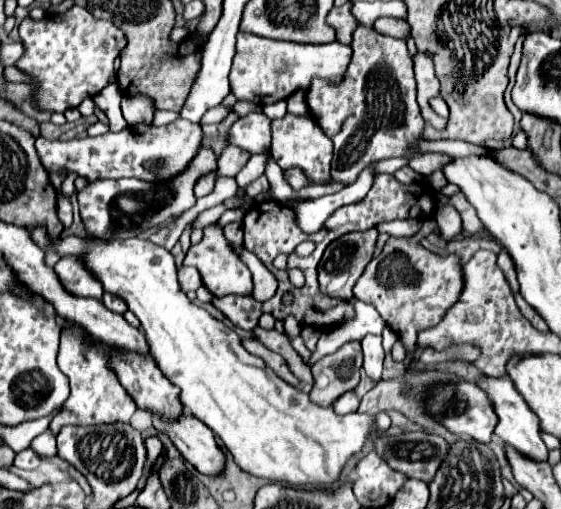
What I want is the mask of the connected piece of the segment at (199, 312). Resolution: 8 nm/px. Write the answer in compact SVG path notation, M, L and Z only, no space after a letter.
M42 224L32 226L32 228L28 228L28 230L30 230L30 236L32 236L34 244L36 244L40 250L44 250L44 252L46 252L46 250L52 250L52 252L60 254L62 258L64 258L64 256L76 256L76 258L102 282L104 292L116 294L116 296L120 296L120 298L128 304L128 310L134 312L134 316L140 320L140 324L142 324L142 328L144 328L144 334L146 334L146 340L148 340L148 346L150 346L150 354L154 356L158 368L168 376L168 380L170 380L172 384L176 384L176 386L182 390L180 400L182 400L186 412L190 412L192 416L196 416L198 420L202 420L202 422L224 442L224 446L226 446L226 448L230 450L230 454L234 456L234 462L236 462L244 472L248 472L248 474L252 474L252 476L258 476L258 478L264 478L264 480L268 480L268 482L288 482L288 484L294 484L294 486L310 484L310 486L316 486L316 488L318 488L318 486L330 486L330 484L334 484L334 482L340 478L340 472L342 472L344 464L346 464L350 458L358 456L370 438L374 438L374 436L386 432L386 430L392 426L392 420L390 420L390 416L388 416L386 412L378 412L376 416L360 414L360 412L352 412L352 414L340 416L340 414L336 414L330 406L322 408L322 406L310 402L308 394L304 394L302 390L298 390L298 388L286 384L280 376L276 376L274 370L270 370L270 368L264 364L262 358L250 354L250 352L242 346L242 340L240 340L240 336L238 336L234 330L230 330L224 322L212 318L206 310L198 308L196 304L192 304L192 302L188 300L186 292L184 292L184 290L180 288L180 284L178 284L178 278L176 278L176 264L174 264L174 258L172 258L172 254L170 254L168 250L164 250L164 248L160 248L160 246L154 246L152 242L140 240L140 238L102 240L102 238L80 238L80 236L74 236L74 234L72 234L72 236L66 236L66 238L54 238L54 240L52 240L50 234L46 232L46 226L42 226Z

